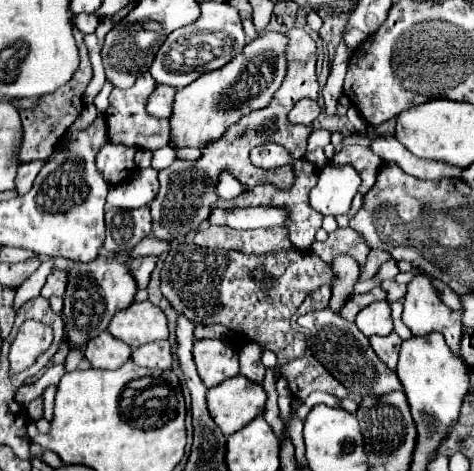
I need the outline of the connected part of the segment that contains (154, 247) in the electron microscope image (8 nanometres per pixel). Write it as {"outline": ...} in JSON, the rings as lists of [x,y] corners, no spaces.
{"outline":[[[147,236],[145,240],[143,240],[143,244],[139,246],[139,250],[131,250],[129,252],[130,258],[137,258],[137,256],[159,256],[159,254],[163,254],[167,250],[167,242],[159,242],[159,240],[155,240],[153,236]]]}

